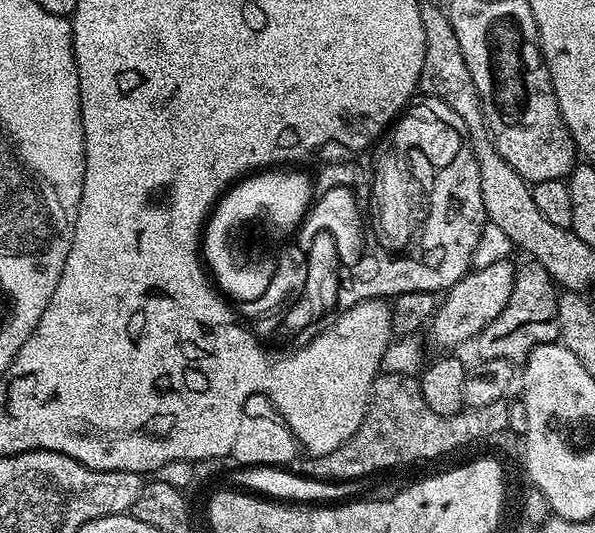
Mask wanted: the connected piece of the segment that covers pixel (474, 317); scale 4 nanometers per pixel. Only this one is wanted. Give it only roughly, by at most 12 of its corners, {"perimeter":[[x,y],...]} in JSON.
{"perimeter":[[508,258],[470,270],[431,320],[439,345],[457,345],[511,301]]}

